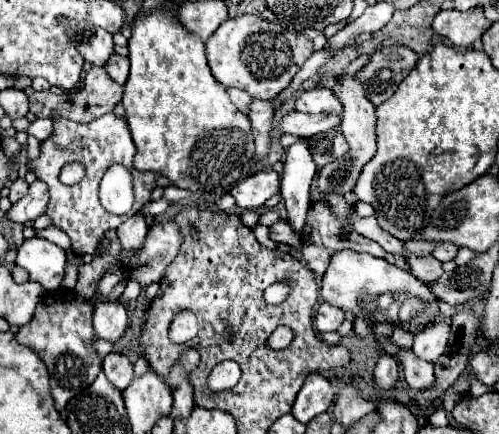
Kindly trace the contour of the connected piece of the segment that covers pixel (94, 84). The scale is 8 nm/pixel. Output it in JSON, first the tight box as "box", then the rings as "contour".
{"box":[30,68,124,124],"contour":[[[92,68],[88,74],[86,74],[86,84],[80,92],[70,92],[70,94],[52,94],[52,92],[32,92],[30,96],[30,112],[36,116],[36,118],[54,118],[54,116],[60,116],[60,118],[66,118],[66,120],[72,120],[72,122],[80,122],[80,124],[88,124],[100,116],[104,116],[106,112],[112,112],[114,106],[122,100],[124,96],[124,90],[122,86],[118,86],[114,80],[110,80],[110,76],[106,74],[104,68]]]}

